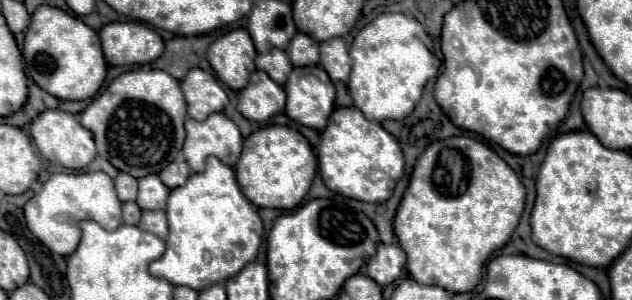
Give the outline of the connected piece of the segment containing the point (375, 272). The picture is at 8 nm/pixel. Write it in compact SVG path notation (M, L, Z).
M379 244L377 252L367 260L367 274L379 284L391 284L393 280L397 280L403 272L405 266L405 254L403 248L399 244Z

